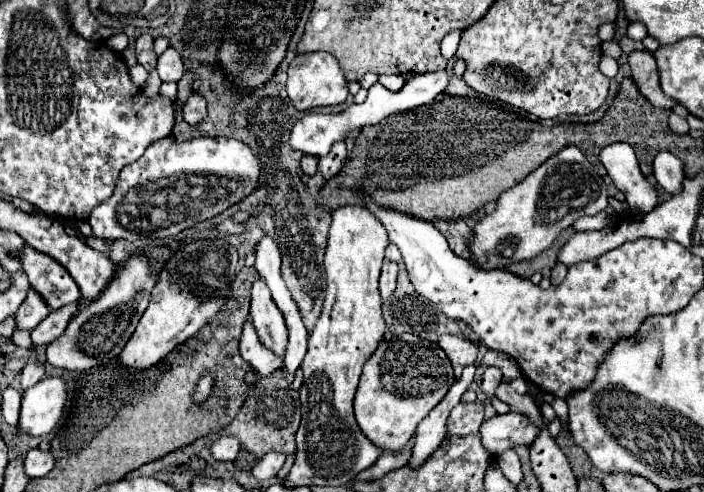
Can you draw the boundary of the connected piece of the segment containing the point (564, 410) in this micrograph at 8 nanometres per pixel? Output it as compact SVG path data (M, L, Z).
M544 393L544 401L550 401L550 405L554 407L554 411L558 413L560 421L562 421L562 431L568 431L568 405L564 399L554 397L550 393Z

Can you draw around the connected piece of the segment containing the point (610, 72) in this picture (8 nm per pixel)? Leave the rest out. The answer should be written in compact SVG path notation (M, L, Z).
M602 57L602 61L600 61L600 71L606 75L606 77L616 77L616 73L618 73L618 61L616 59L612 59L612 57Z

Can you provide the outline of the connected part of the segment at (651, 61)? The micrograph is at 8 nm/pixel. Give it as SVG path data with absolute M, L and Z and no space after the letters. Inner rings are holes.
M632 51L628 55L628 63L632 69L632 77L640 89L640 93L654 105L654 107L664 107L672 109L676 105L674 99L666 97L664 91L660 89L658 81L658 69L656 69L656 59L648 51Z

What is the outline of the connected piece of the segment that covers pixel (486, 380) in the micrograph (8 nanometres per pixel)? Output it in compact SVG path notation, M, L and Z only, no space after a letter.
M494 366L486 367L481 389L490 400L495 396L496 387L498 387L502 378L503 374L499 368Z

